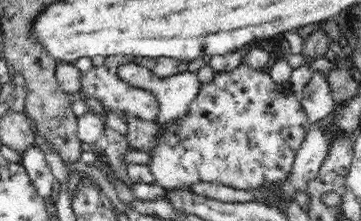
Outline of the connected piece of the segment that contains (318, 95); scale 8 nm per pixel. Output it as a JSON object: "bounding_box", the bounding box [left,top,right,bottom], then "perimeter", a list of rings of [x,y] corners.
{"bounding_box":[299,71,336,123],"perimeter":[[[314,71],[299,96],[300,105],[311,123],[325,121],[336,109],[329,82],[323,72]]]}

